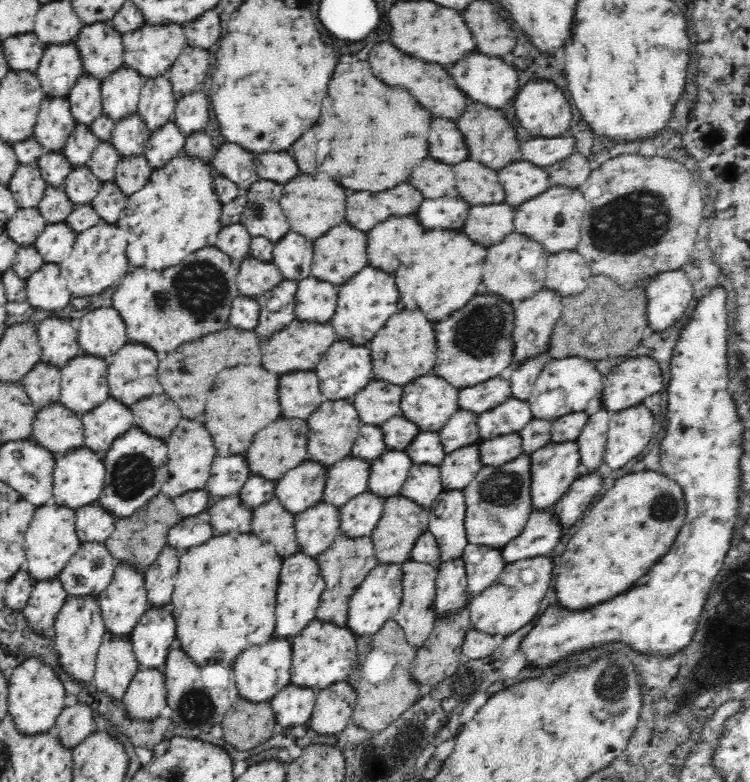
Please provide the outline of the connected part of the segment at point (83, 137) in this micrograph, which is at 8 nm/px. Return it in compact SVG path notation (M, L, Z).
M77 126L61 152L74 169L86 168L94 158L93 154L100 143L88 128Z

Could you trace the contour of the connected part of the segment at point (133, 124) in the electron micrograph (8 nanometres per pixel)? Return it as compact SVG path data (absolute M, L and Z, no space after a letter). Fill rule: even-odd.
M134 114L115 122L110 142L122 159L136 158L136 155L143 154L151 133L142 119Z

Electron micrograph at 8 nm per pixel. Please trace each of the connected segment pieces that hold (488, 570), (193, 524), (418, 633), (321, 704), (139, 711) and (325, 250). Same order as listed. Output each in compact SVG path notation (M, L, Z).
M468 544L463 553L461 561L465 565L467 589L471 594L478 594L492 586L504 571L499 550Z
M203 516L182 519L167 535L167 548L176 552L188 550L192 546L200 546L212 538L214 530Z
M406 561L404 564L404 590L402 604L392 617L404 630L408 644L418 650L431 637L435 630L435 618L432 613L433 598L435 596L435 580L438 569L427 563Z
M347 681L329 686L315 693L315 704L308 726L326 738L340 734L351 720L357 696Z
M142 668L122 703L126 716L133 721L154 722L162 708L169 704L163 670Z
M348 224L332 228L314 242L312 276L337 286L366 267L366 234Z

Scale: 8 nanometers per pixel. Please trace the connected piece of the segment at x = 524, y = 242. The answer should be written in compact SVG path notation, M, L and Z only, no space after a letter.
M516 231L508 234L504 242L490 246L484 258L484 280L482 282L486 286L486 292L502 298L504 302L512 306L532 299L544 289L549 257L549 252L530 237Z

